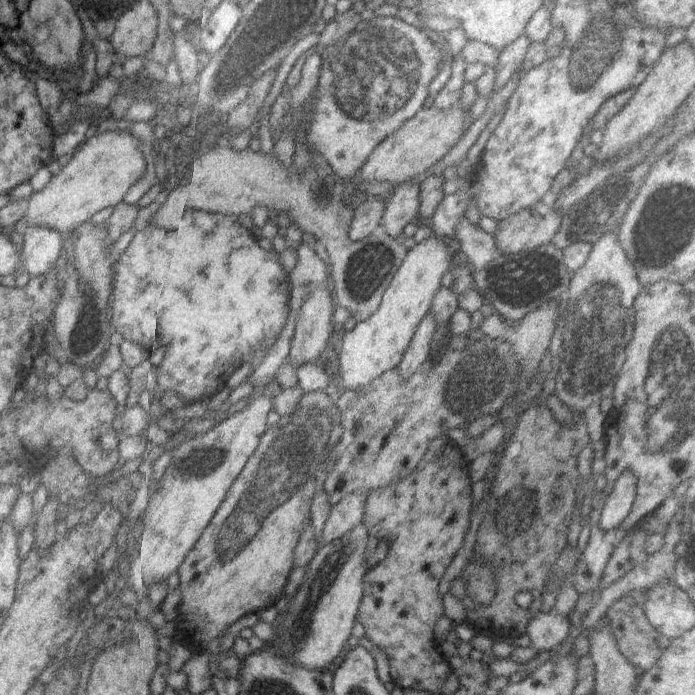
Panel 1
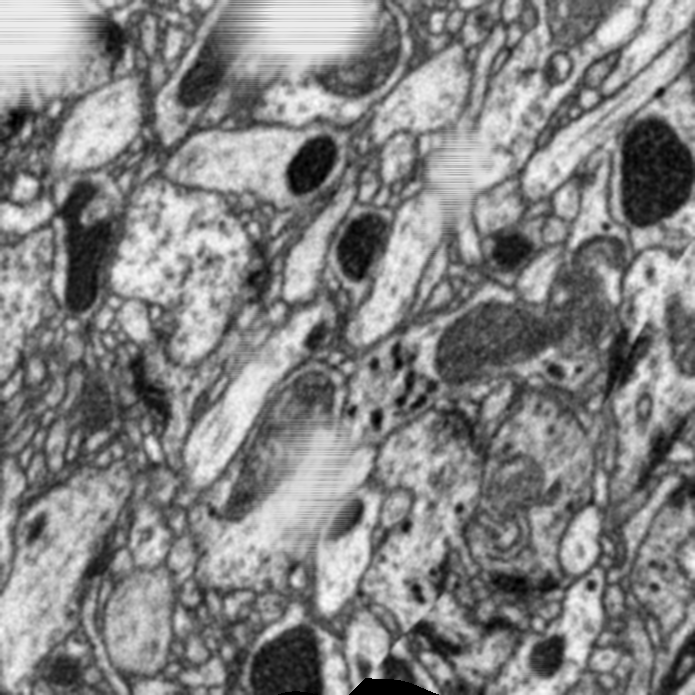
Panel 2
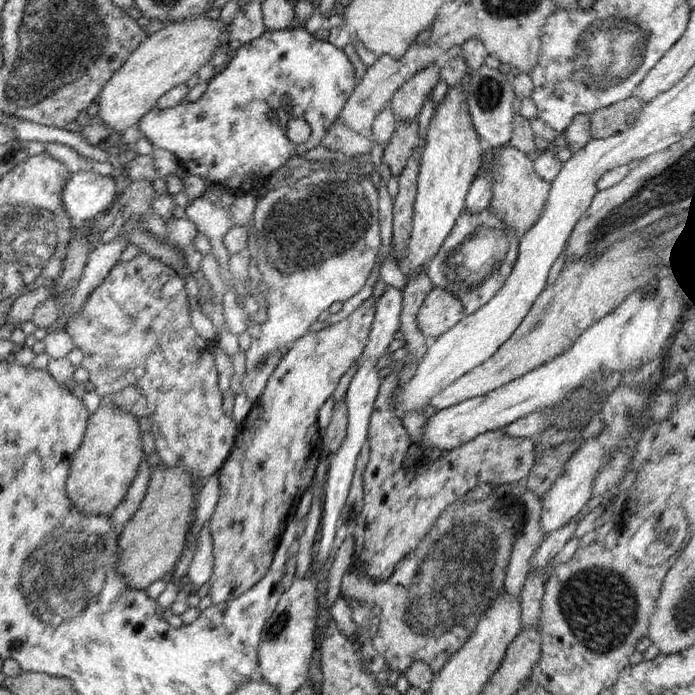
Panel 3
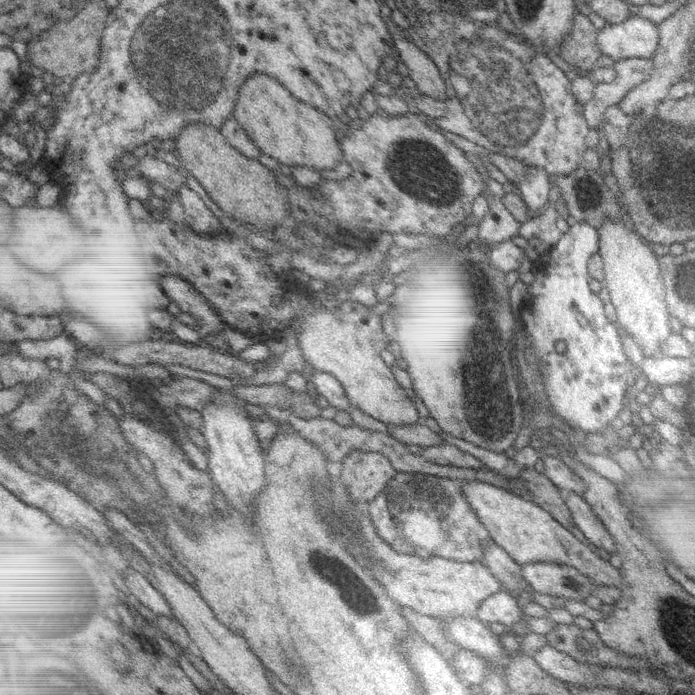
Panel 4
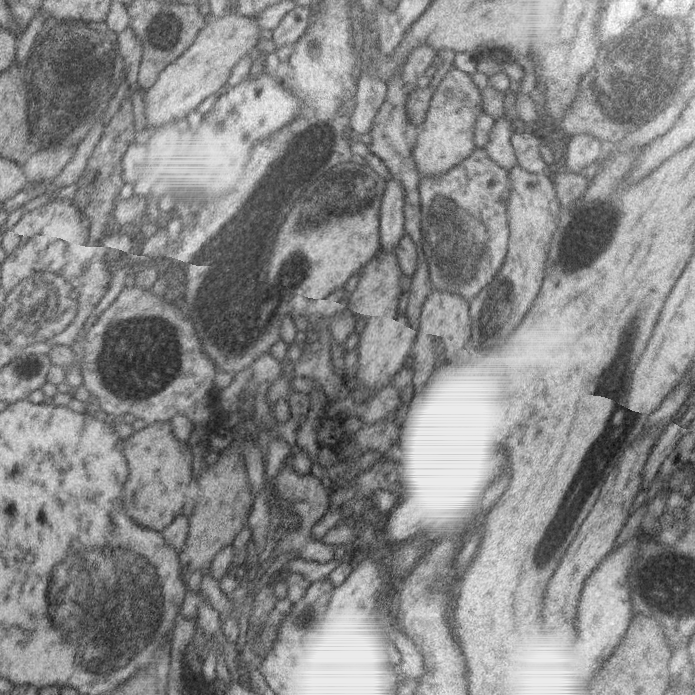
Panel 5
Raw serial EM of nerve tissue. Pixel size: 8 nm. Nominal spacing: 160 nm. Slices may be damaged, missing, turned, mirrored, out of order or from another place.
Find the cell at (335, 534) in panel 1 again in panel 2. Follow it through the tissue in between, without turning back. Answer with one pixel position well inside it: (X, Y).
(358, 470)

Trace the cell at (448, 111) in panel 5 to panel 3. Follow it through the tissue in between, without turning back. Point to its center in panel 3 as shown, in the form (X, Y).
(455, 152)

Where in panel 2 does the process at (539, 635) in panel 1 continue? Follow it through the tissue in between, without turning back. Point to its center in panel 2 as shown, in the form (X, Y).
(580, 548)

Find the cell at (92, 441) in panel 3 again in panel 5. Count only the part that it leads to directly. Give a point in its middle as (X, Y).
(160, 464)

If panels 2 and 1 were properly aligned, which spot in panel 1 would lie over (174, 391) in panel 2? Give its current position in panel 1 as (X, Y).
(178, 410)

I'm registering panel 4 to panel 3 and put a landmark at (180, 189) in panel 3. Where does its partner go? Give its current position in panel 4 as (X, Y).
(520, 246)

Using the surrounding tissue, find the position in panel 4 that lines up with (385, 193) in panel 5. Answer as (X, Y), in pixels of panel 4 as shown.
(483, 460)

